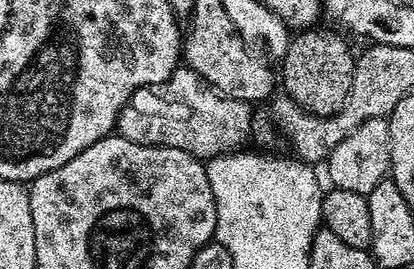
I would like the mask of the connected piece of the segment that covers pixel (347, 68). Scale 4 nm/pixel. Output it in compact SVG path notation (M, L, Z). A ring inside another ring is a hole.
M313 27L297 32L289 40L282 58L284 66L278 69L278 73L282 78L282 89L284 85L283 92L291 97L294 103L298 103L298 107L319 117L329 117L344 106L346 95L350 95L350 83L354 79L354 71L356 70L356 57L354 52L352 53L351 47L338 34L320 28Z

